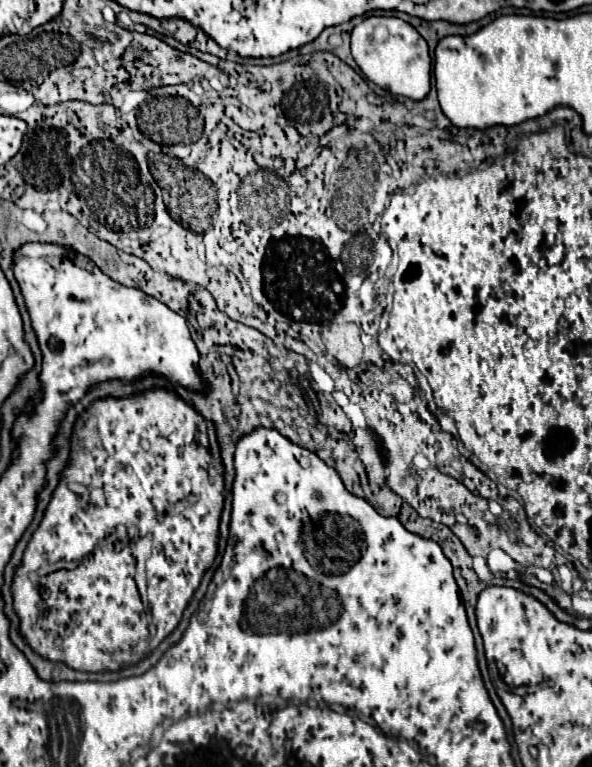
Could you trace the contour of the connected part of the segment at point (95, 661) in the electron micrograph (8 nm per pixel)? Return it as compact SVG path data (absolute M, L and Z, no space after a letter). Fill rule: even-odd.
M153 386L153 388L149 388L149 390L145 390L145 392L139 392L139 394L133 394L133 396L127 396L127 398L113 398L113 396L105 396L105 398L99 398L99 400L95 400L93 402L93 414L95 414L95 420L97 420L97 426L95 426L95 430L97 430L97 434L99 434L99 448L97 450L85 450L85 462L83 464L79 464L79 468L75 468L75 474L73 474L73 480L75 482L79 482L79 484L83 484L83 496L87 496L87 498L81 498L81 500L51 500L49 502L49 506L47 506L47 510L45 510L45 514L43 514L43 520L41 520L41 524L39 524L39 528L33 532L33 536L31 536L31 540L29 540L29 544L27 544L27 548L25 548L25 552L23 552L23 560L21 560L21 566L15 570L15 577L13 580L13 585L11 588L11 592L13 595L13 608L16 614L20 619L20 633L27 640L28 645L39 654L39 656L43 656L45 660L51 660L51 662L63 662L63 664L67 664L69 668L73 668L73 670L79 670L79 672L93 672L93 674L97 674L97 672L117 672L117 670L123 670L123 668L127 668L127 666L135 666L135 664L139 664L139 660L143 660L143 658L147 658L175 628L177 628L177 624L181 622L181 616L183 616L183 610L187 608L187 604L193 600L193 594L195 594L195 590L197 590L197 586L199 586L199 582L201 582L201 578L203 578L203 574L213 566L213 562L215 562L215 556L217 556L217 542L219 542L219 522L221 522L221 512L223 512L223 504L225 504L225 470L223 470L223 462L221 462L221 456L219 456L219 442L217 442L217 434L215 434L215 426L213 426L213 422L211 420L207 420L207 418L203 418L191 404L187 404L181 396L177 396L175 392L171 392L171 390L165 390L165 388L159 388L159 386ZM95 490L101 490L101 498L97 498L97 502L91 502L91 508L89 508L89 504L85 504L87 500L89 500L89 496L93 496L93 492ZM117 526L125 526L127 528L127 534L129 534L129 540L139 540L139 538L143 538L143 536L147 536L149 532L153 534L153 552L151 552L151 556L149 556L149 560L147 560L146 566L146 587L138 587L139 592L137 592L137 586L135 586L135 580L133 580L133 576L135 576L135 558L133 558L133 552L131 552L131 548L129 548L129 544L125 544L125 542L121 542L121 540L115 540L117 536L115 536L115 528ZM77 560L81 560L81 564L77 566L77 568L73 568L73 570L69 570L69 568L61 568L61 570L53 570L53 572L49 572L49 574L43 574L41 578L39 578L39 588L37 590L37 586L31 581L30 575L32 573L37 572L45 562L77 562ZM141 600L145 607L149 607L149 613L151 608L151 616L153 616L153 622L149 624L147 622L147 618L145 618L145 612L143 612L143 606L141 606Z

